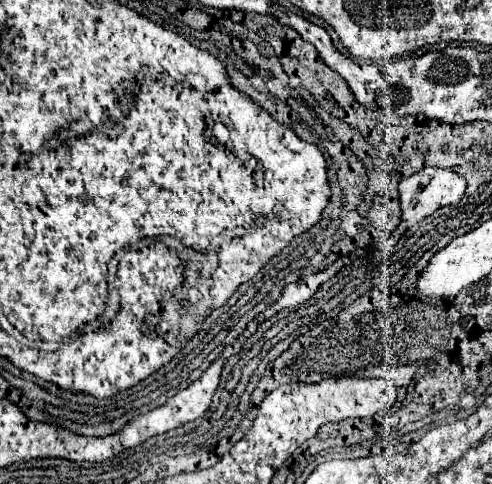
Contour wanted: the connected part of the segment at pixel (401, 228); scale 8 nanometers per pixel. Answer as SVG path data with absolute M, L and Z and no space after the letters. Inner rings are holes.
M424 167L422 171L414 173L412 177L402 179L398 183L402 215L400 215L400 223L398 223L394 233L402 235L408 227L420 223L422 219L432 215L436 209L452 205L452 203L458 203L462 199L462 195L464 195L464 189L466 189L466 181L458 173L448 171L448 169L438 169L438 167Z

